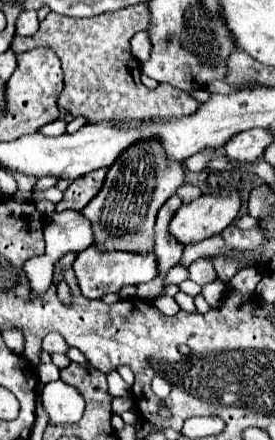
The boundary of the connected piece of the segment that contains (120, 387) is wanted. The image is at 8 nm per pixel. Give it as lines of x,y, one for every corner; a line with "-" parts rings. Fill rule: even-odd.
117,371
107,373
107,383
109,383
109,393
111,393
113,397
129,397
129,395
131,395
129,385
121,379
121,375
119,375

